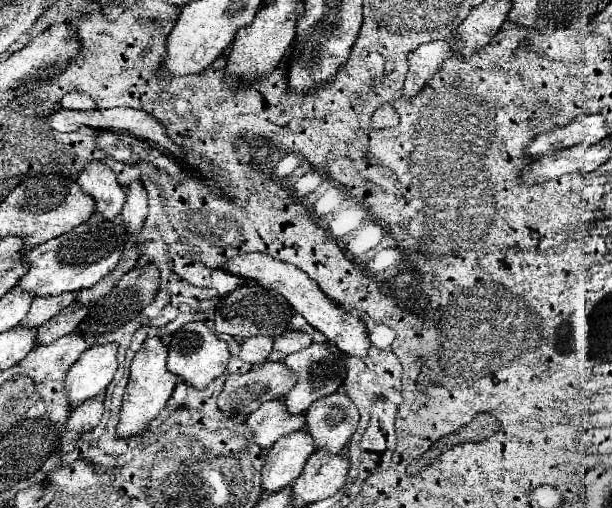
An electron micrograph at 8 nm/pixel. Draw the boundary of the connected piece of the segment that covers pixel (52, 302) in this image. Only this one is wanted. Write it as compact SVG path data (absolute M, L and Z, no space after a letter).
M63 293L63 295L47 295L47 297L37 297L31 305L31 311L27 313L27 319L21 321L21 325L29 327L39 327L47 319L55 317L61 309L71 305L77 299L77 293Z

